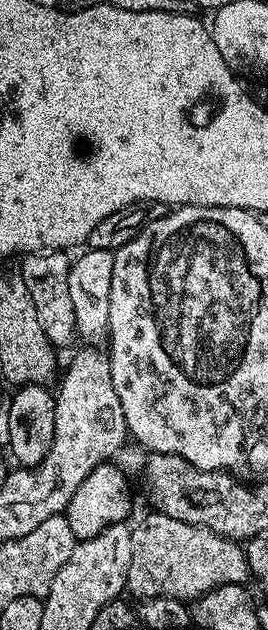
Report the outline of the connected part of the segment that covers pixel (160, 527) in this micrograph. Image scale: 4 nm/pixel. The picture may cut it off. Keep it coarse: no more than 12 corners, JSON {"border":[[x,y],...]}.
{"border":[[151,511],[126,589],[191,602],[240,585],[239,542]]}

